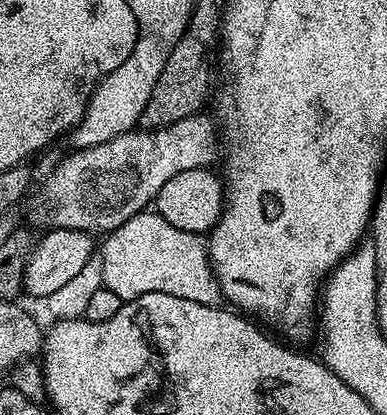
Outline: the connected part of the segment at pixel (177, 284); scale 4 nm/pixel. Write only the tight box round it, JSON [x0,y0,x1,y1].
[99,210,220,305]

